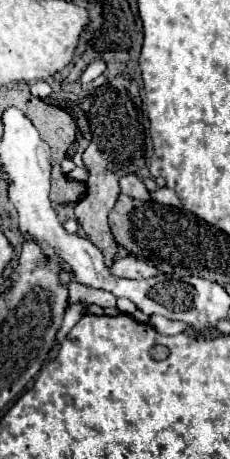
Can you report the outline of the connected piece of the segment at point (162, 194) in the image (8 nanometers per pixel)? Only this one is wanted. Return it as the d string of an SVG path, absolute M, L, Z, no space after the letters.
M167 187L157 189L157 191L151 191L151 199L157 201L157 203L163 203L163 205L175 205L175 207L179 205L177 195L171 189L167 189Z

